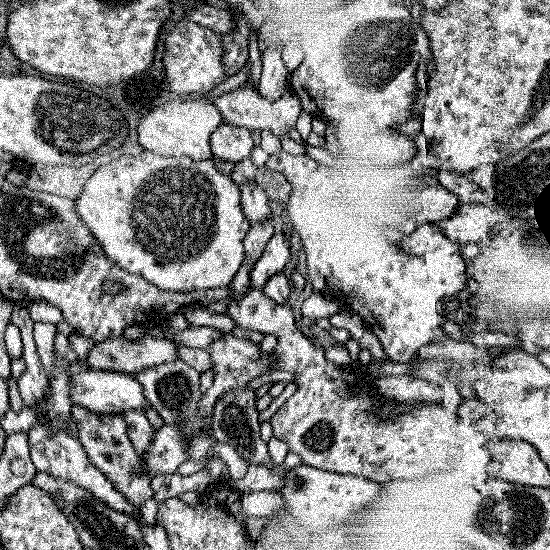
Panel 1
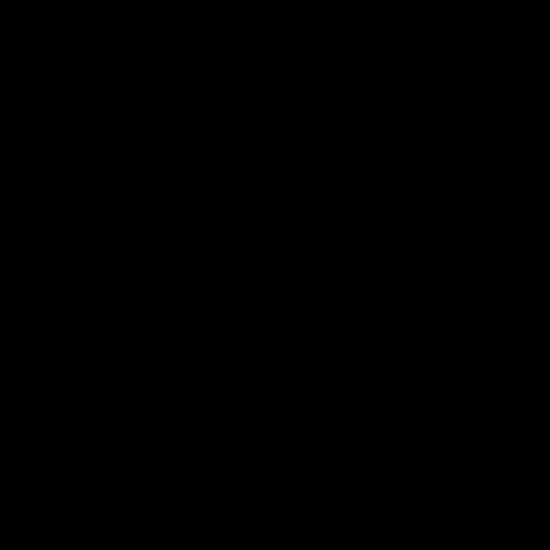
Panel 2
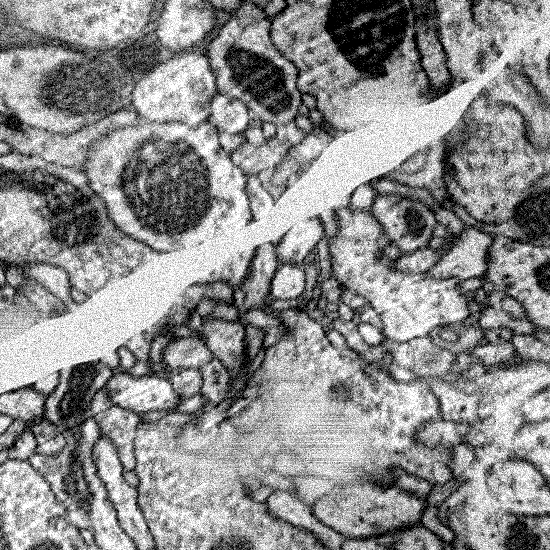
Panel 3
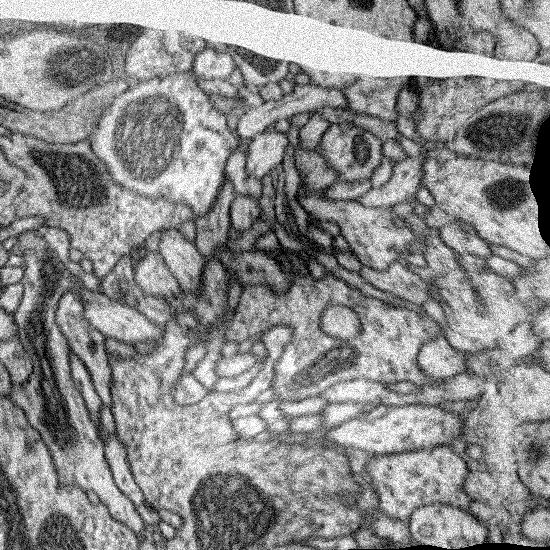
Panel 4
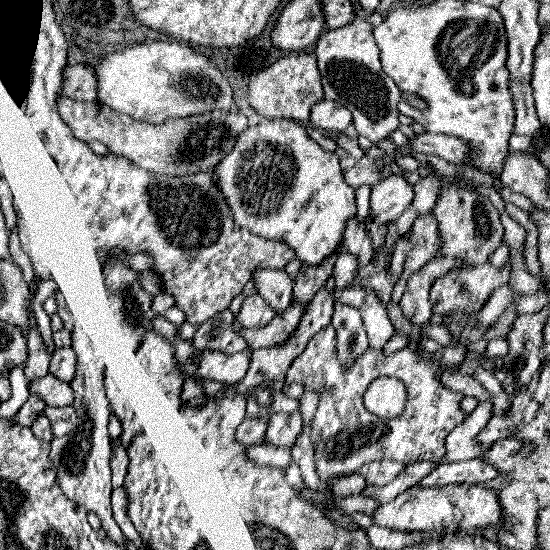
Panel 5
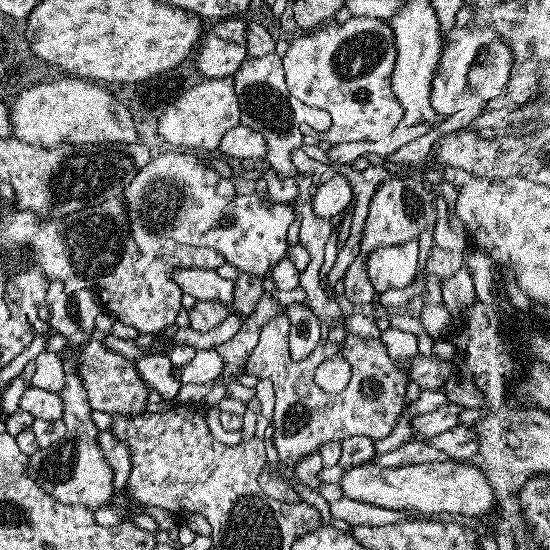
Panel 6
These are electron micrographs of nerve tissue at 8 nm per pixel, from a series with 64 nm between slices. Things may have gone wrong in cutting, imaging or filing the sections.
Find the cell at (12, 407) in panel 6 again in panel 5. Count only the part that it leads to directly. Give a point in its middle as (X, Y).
(39, 358)

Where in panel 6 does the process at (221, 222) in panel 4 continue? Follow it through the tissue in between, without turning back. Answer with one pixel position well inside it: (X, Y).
(248, 292)

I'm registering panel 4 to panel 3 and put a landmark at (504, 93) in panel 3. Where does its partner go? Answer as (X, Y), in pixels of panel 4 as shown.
(478, 20)

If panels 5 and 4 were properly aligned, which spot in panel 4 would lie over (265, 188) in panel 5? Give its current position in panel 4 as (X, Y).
(149, 146)

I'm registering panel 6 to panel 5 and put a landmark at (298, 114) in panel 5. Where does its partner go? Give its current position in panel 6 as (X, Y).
(205, 141)

